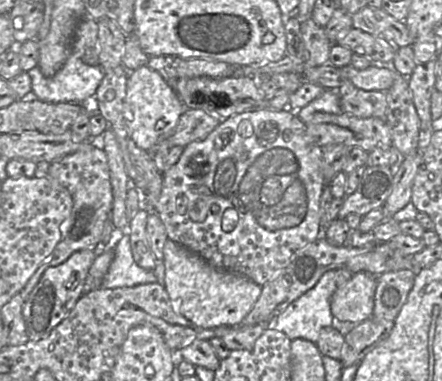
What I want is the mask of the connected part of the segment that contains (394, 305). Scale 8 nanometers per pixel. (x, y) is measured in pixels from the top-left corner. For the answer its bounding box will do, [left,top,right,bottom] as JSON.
[373,269,416,321]

